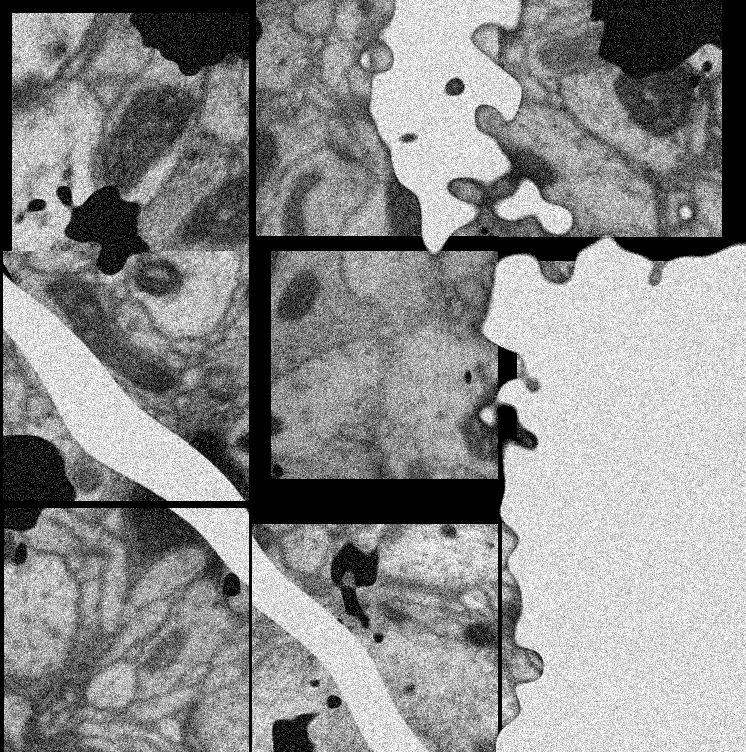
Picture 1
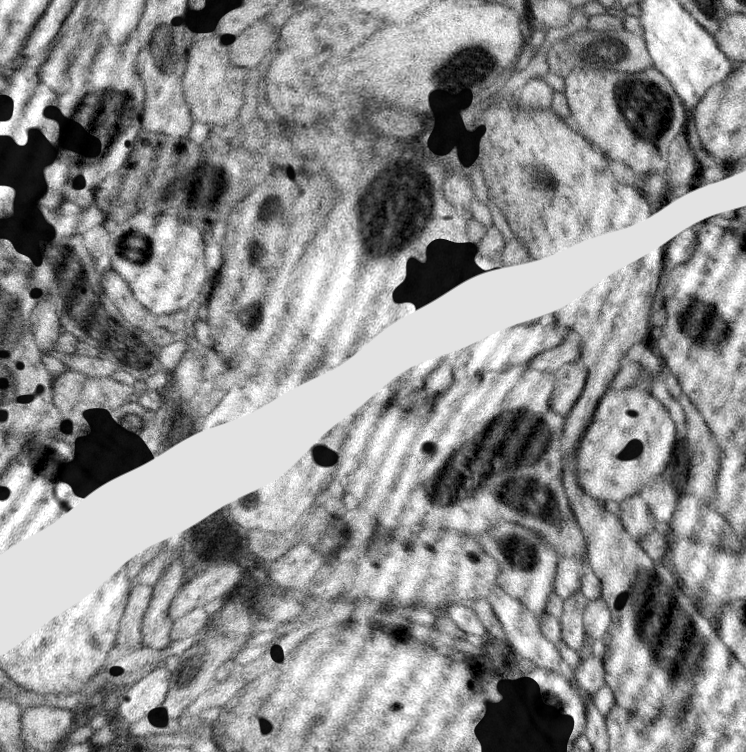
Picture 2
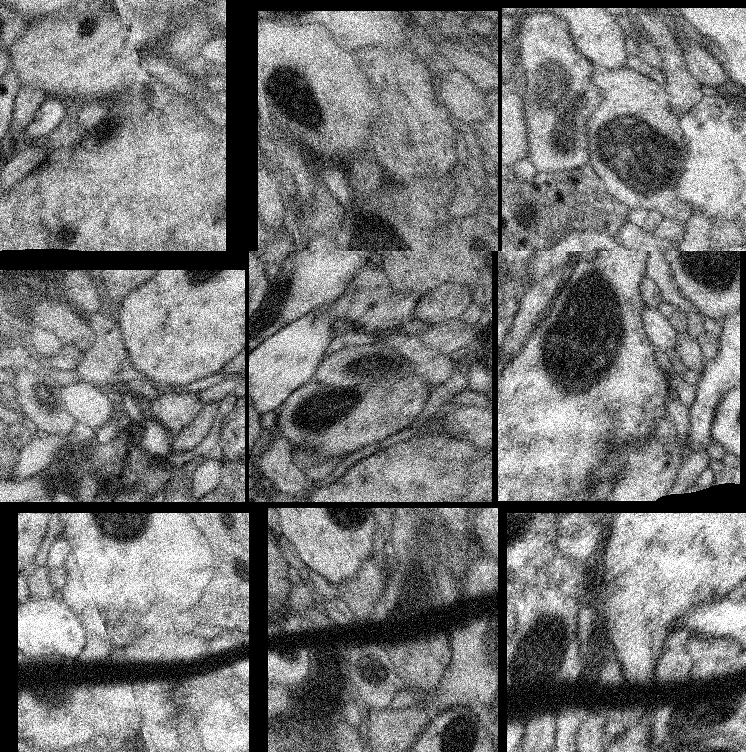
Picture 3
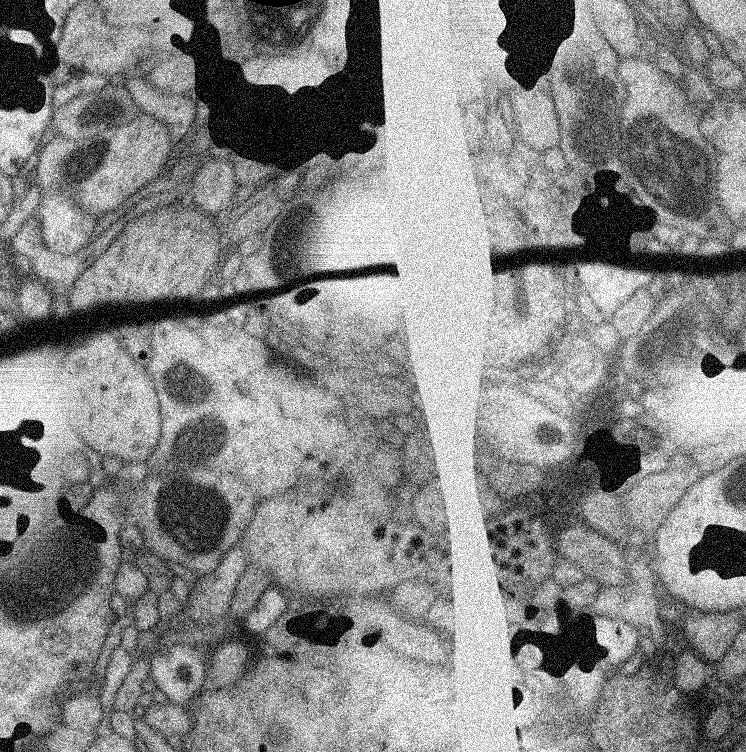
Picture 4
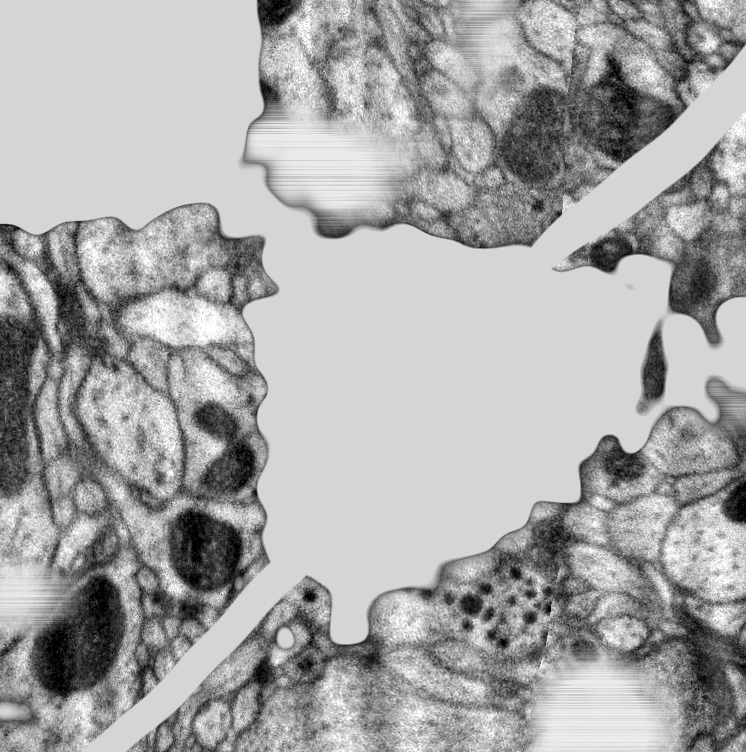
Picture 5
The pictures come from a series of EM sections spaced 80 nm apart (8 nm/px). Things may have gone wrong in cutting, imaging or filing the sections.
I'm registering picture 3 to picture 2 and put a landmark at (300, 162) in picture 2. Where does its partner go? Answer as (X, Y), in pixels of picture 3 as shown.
(452, 217)

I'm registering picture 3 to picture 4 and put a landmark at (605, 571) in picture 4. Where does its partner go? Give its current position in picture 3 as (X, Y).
(79, 340)

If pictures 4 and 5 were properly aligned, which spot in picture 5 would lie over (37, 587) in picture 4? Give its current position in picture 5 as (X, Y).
(78, 647)

